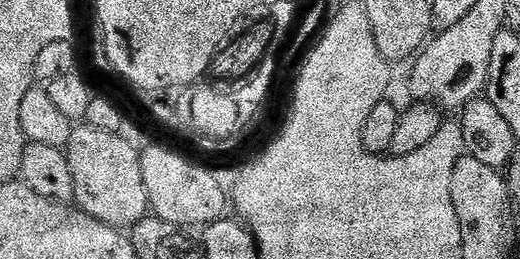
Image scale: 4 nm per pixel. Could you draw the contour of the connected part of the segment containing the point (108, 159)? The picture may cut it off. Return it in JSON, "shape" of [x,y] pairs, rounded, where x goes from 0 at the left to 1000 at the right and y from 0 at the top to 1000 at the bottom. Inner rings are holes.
{"shape":[[[171,490],[150,494],[137,510],[135,544],[125,568],[131,645],[138,645],[138,722],[148,803],[219,884],[248,888],[283,834],[288,807],[267,579],[258,579],[240,544],[240,525]]]}

